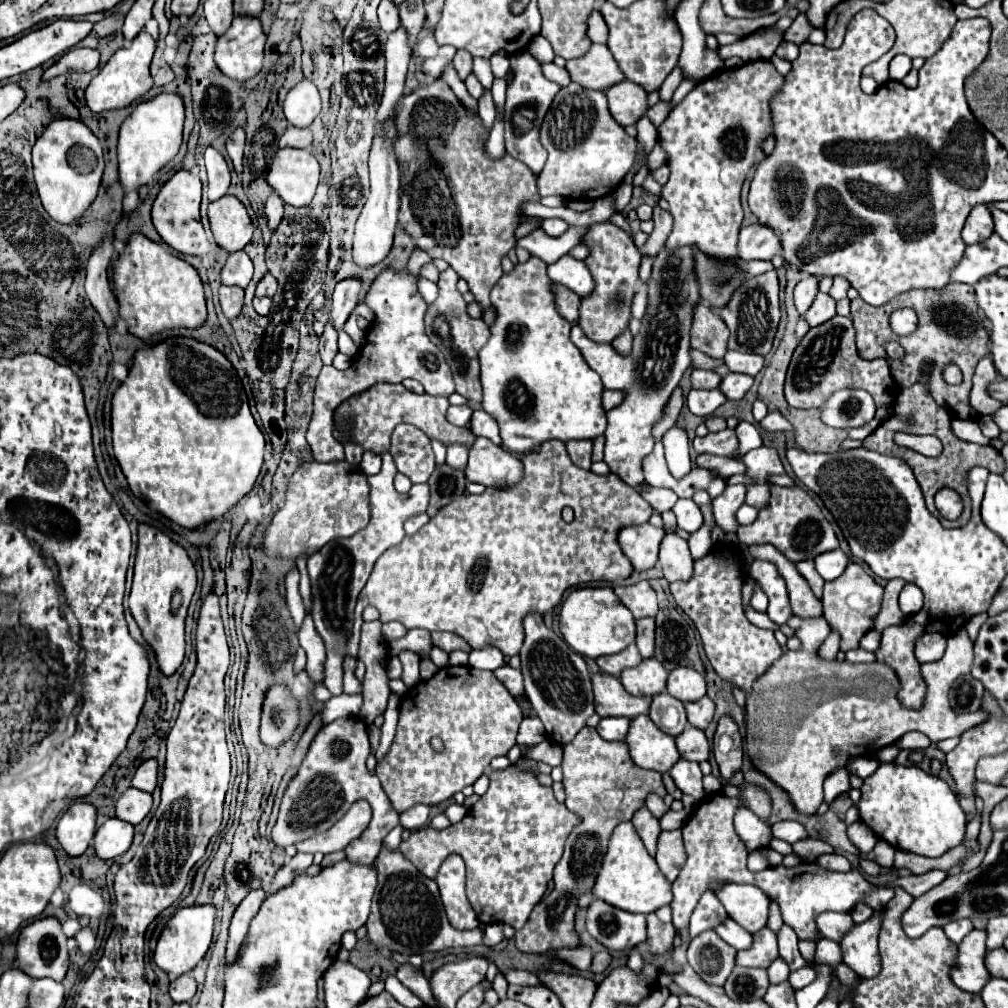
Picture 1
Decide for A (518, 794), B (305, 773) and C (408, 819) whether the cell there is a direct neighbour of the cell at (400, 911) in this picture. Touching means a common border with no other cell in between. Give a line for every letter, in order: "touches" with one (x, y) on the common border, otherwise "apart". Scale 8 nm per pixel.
A: touches (414, 865)
B: touches (377, 855)
C: apart

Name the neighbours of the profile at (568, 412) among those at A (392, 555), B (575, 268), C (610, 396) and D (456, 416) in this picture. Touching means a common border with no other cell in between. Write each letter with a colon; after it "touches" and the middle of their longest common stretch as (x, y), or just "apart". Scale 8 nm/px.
A: touches (542, 444)
B: touches (548, 274)
C: touches (602, 400)
D: apart

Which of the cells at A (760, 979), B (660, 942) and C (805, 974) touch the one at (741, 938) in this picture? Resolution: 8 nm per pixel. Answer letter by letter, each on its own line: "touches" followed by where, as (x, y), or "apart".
A: apart
B: apart
C: apart

